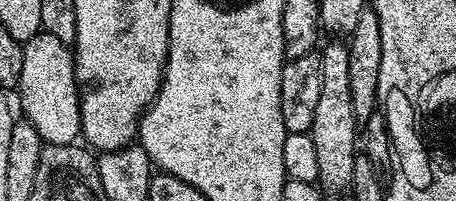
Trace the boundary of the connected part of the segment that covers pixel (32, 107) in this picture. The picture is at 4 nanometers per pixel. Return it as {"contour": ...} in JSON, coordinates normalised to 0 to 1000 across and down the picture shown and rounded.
{"contour":[[[99,154],[55,209],[50,239],[50,343],[37,443],[48,572],[79,637],[101,721],[158,721],[178,667],[175,448],[162,378],[158,244]]]}

